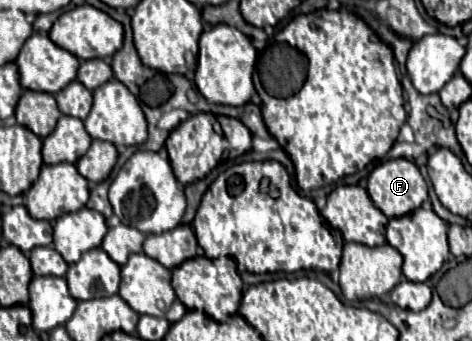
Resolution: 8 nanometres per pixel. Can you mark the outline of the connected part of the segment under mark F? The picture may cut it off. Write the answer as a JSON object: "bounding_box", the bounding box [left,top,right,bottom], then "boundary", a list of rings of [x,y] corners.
{"bounding_box":[368,158,428,218],"boundary":[[[394,158],[394,160],[386,160],[378,168],[374,168],[374,172],[368,176],[368,194],[384,216],[394,218],[394,216],[404,216],[404,214],[420,208],[428,200],[428,186],[426,186],[426,180],[422,178],[418,166],[412,160]]]}

